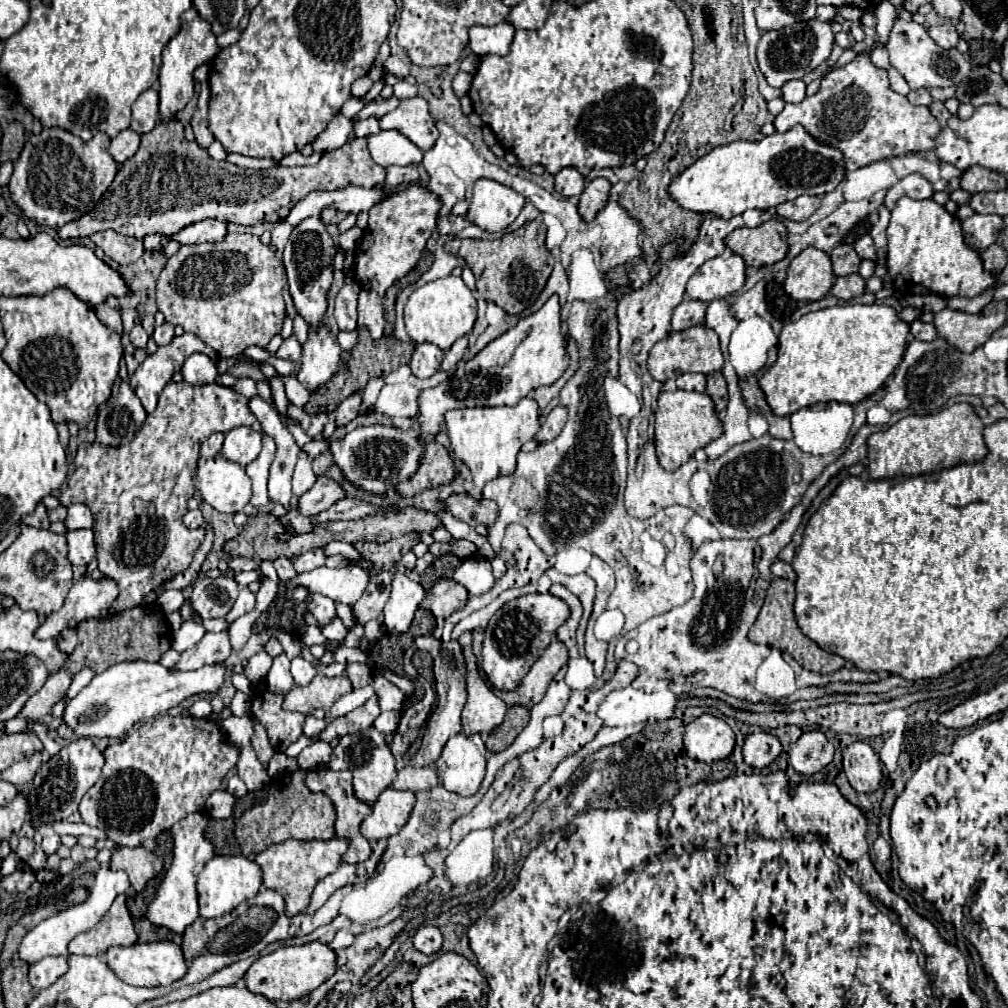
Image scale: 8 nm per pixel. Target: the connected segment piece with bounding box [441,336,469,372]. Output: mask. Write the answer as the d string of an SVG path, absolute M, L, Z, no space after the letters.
M463 336L463 338L459 338L447 352L445 352L445 358L443 358L443 364L441 364L441 370L451 370L451 368L455 368L455 364L465 356L465 352L467 352L467 348L469 348L469 340L467 340L467 336Z

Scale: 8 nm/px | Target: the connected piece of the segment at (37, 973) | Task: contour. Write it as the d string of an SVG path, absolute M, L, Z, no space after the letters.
M57 956L57 958L43 958L37 964L29 968L29 982L33 988L47 988L53 982L57 982L65 972L69 970L67 958Z

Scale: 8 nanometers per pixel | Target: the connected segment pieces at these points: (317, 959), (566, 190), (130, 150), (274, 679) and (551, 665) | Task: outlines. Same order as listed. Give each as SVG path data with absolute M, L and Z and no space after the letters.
M311 942L303 946L281 946L275 952L261 956L253 962L253 966L245 974L245 984L255 994L265 994L269 1000L293 1002L307 996L319 984L329 980L335 974L337 954L327 944Z
M573 166L561 168L557 174L553 174L553 178L555 178L555 190L567 198L579 196L585 188L585 178Z
M121 130L113 140L111 140L111 146L109 146L109 154L115 158L117 164L123 164L127 158L131 158L137 148L139 148L139 140L141 136L133 130Z
M279 654L267 674L267 690L273 694L287 694L291 688L295 688L295 680L289 670L289 658Z
M553 640L543 654L537 658L537 662L533 664L531 672L523 678L521 686L513 692L501 692L501 698L507 698L505 704L507 706L525 706L531 708L537 702L543 700L549 682L553 680L553 676L567 664L569 660L569 652L567 646L559 640Z

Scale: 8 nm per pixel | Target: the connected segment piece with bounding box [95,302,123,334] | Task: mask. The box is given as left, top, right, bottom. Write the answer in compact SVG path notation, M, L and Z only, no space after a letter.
M103 302L101 306L97 306L97 308L95 308L95 314L97 314L97 318L99 318L107 328L115 330L117 334L123 334L121 314L119 314L115 308L111 308L107 302Z

